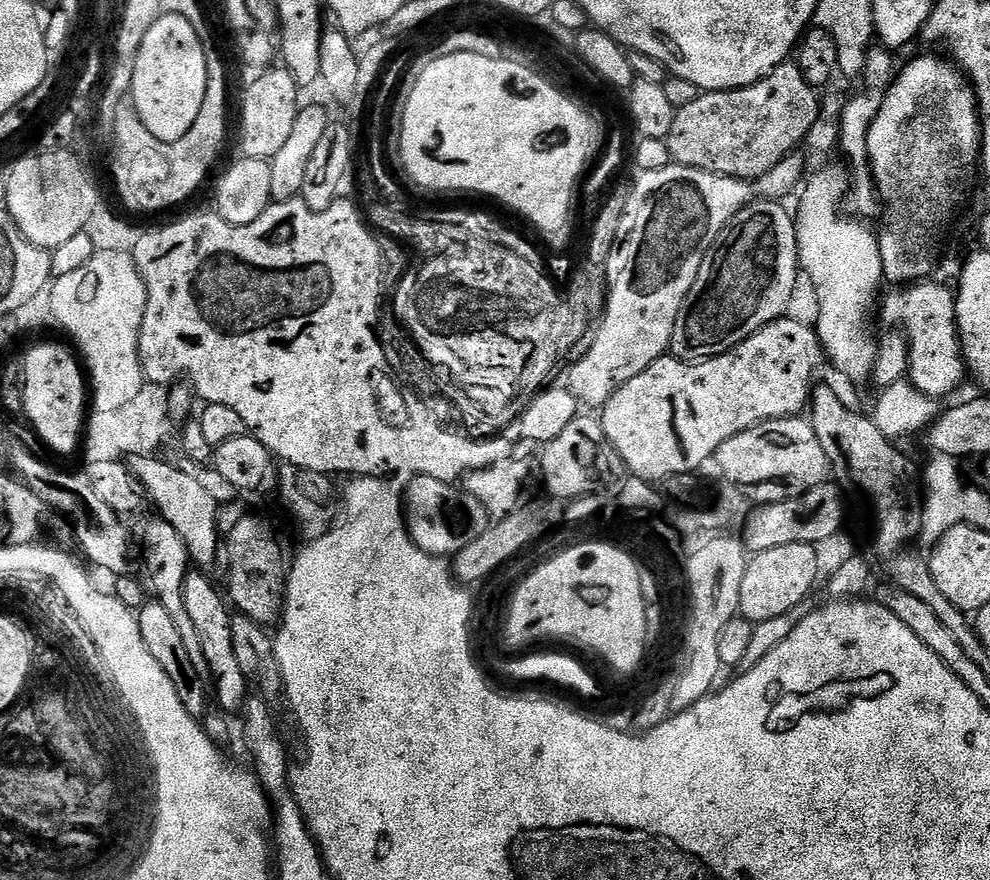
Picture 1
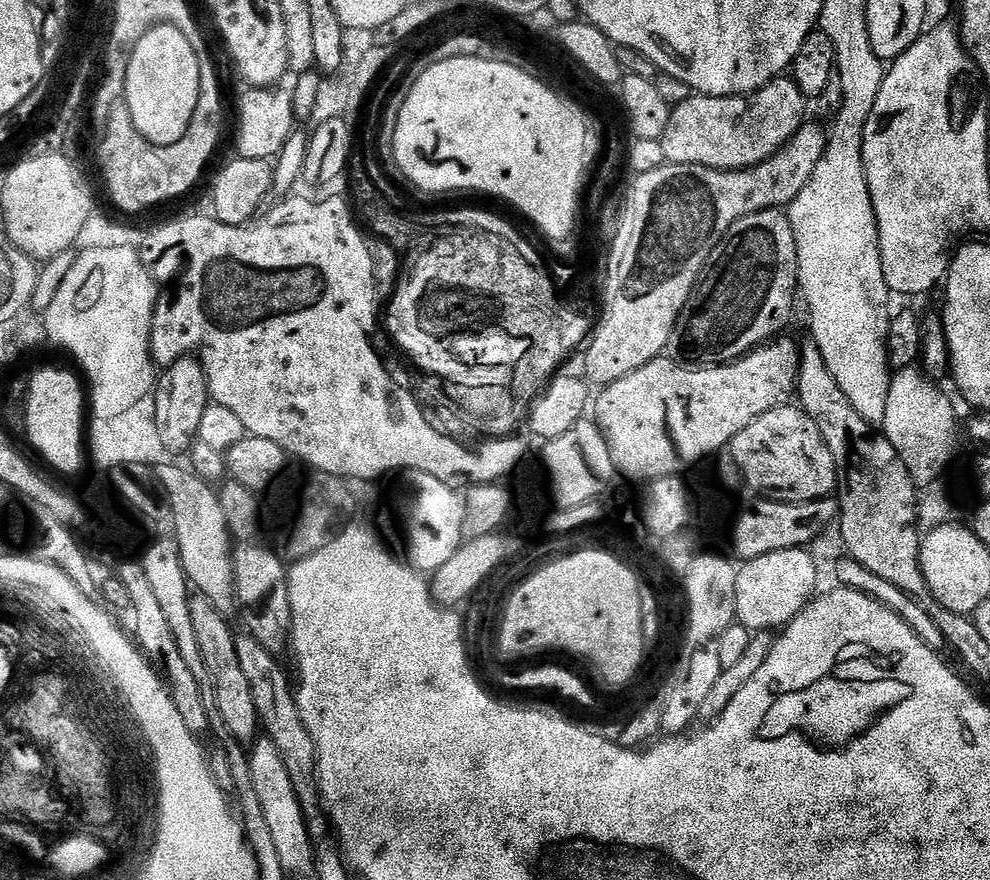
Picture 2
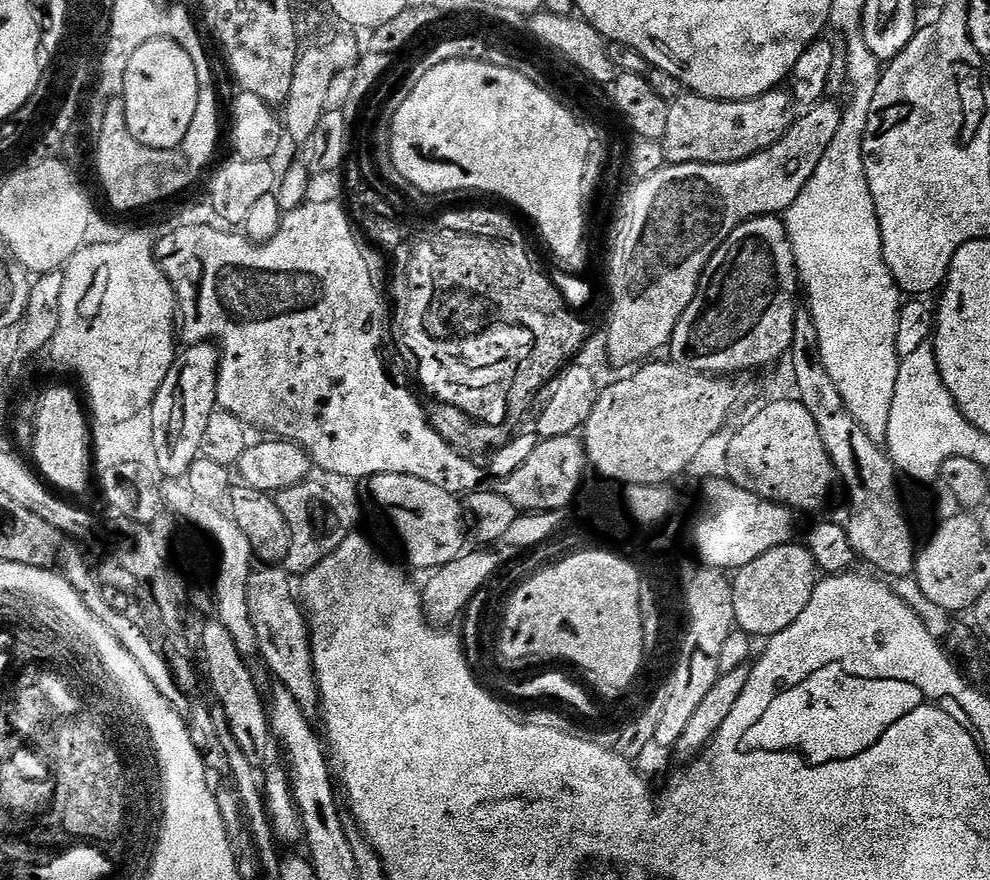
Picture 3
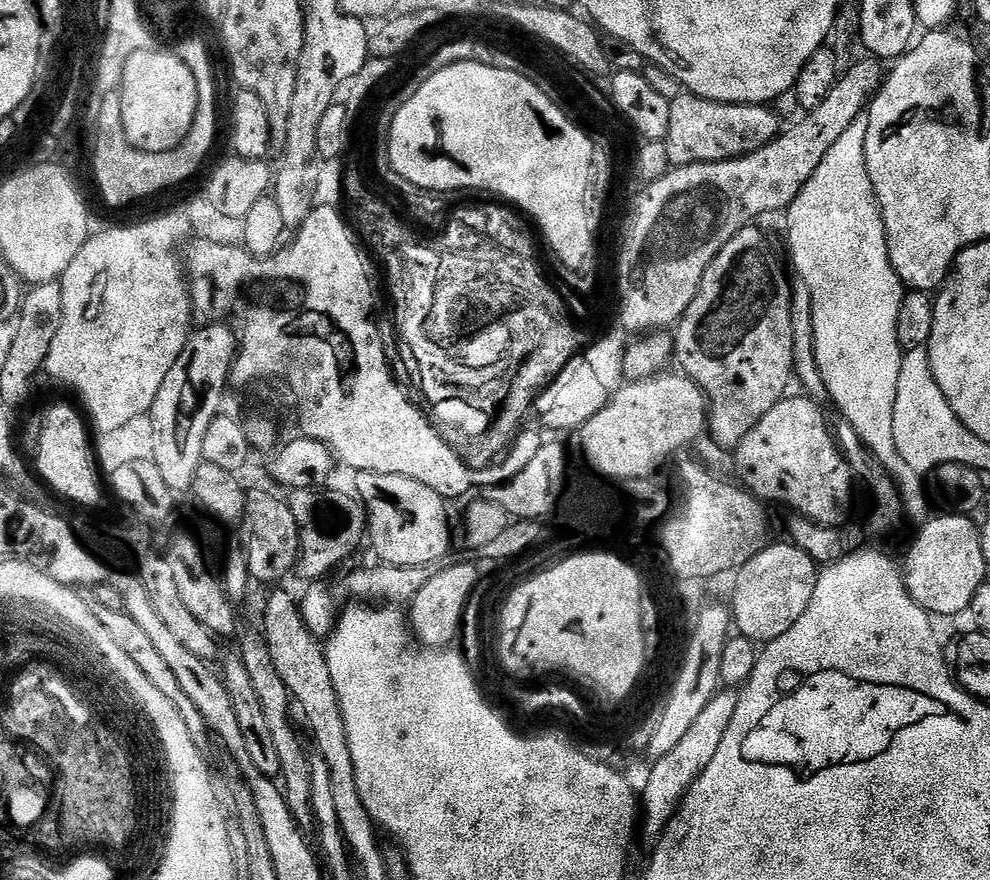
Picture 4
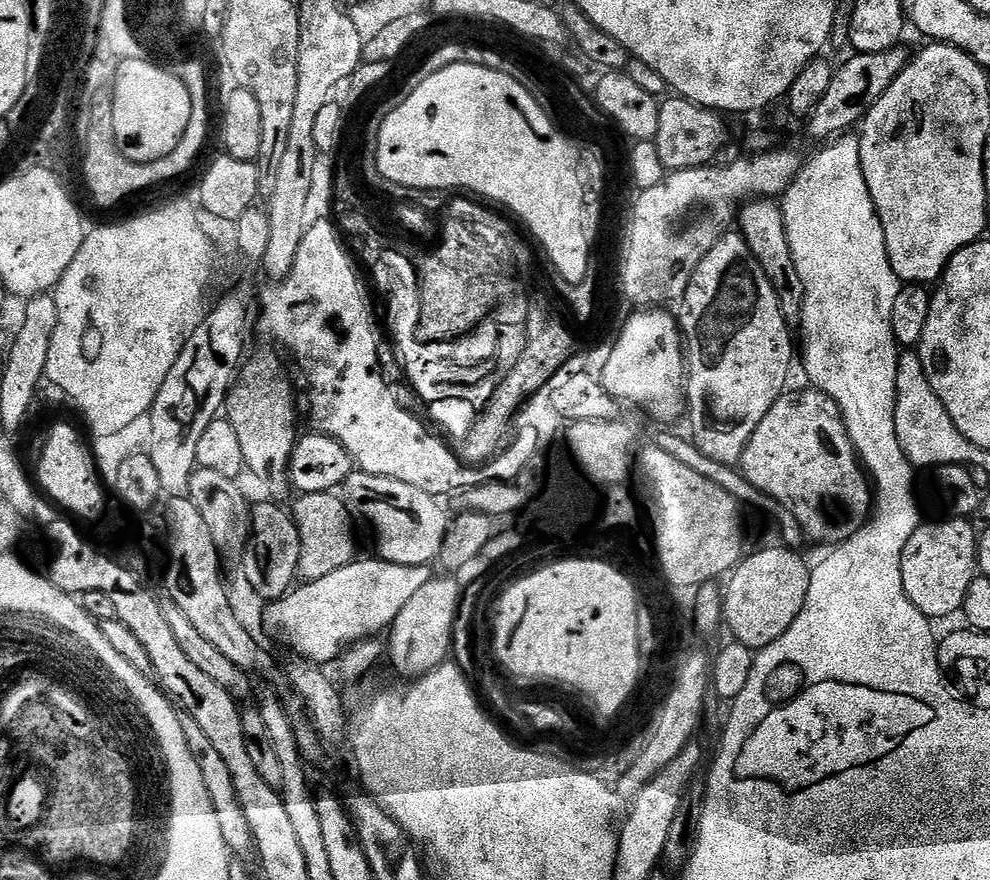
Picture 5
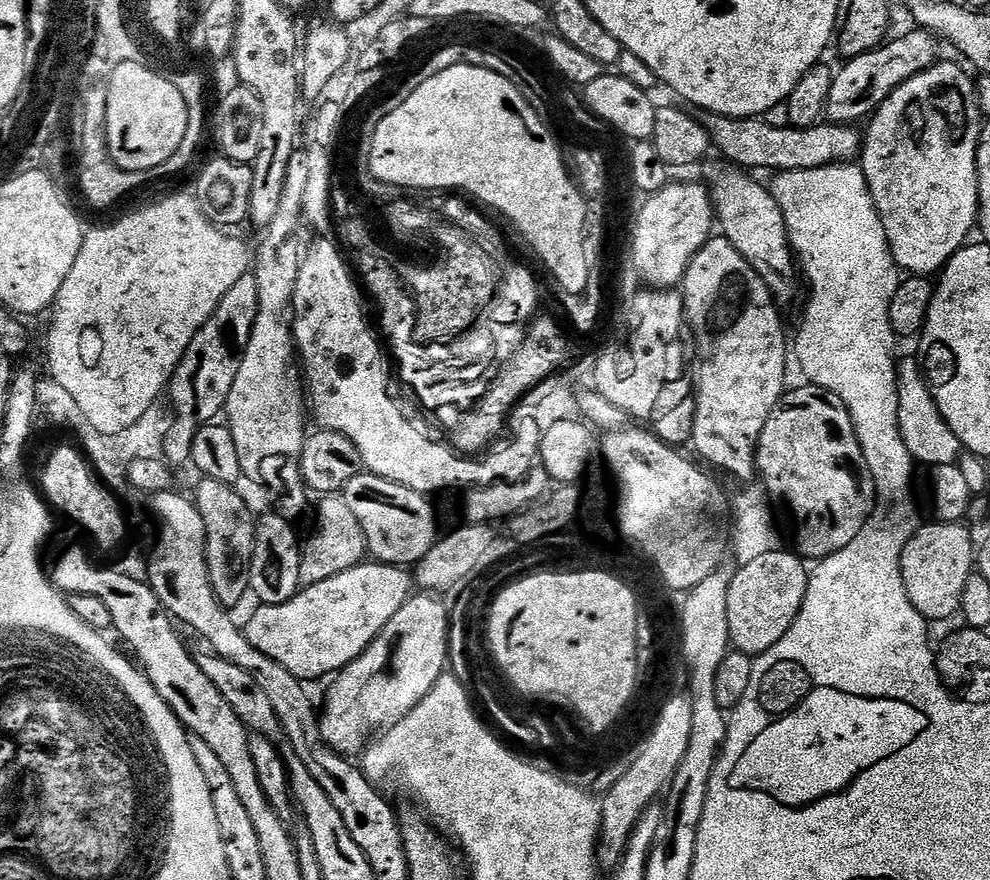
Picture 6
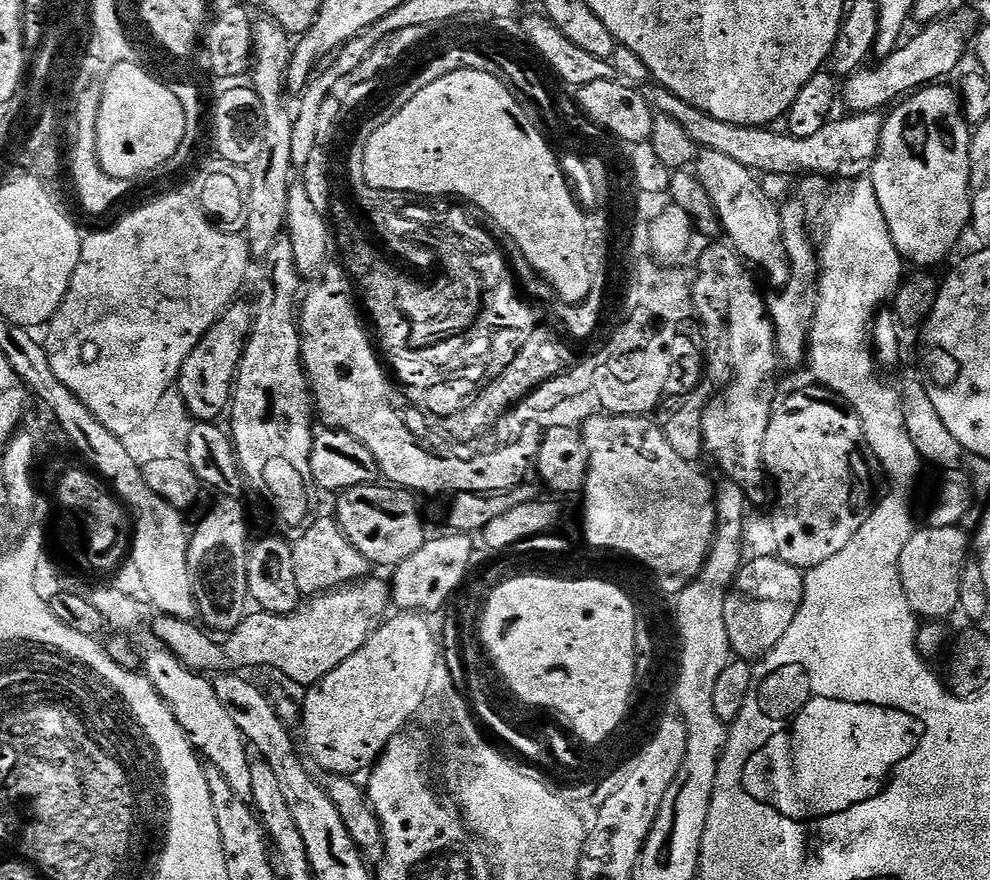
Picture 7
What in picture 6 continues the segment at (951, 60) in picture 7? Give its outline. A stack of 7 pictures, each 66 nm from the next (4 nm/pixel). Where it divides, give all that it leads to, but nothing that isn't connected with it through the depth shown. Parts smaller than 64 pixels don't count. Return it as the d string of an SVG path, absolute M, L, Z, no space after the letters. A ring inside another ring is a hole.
M911 30L897 40L887 42L861 56L853 56L847 61L844 69L839 69L834 78L834 86L830 86L827 119L834 124L855 125L856 120L867 121L876 112L898 86L902 86L910 78L922 74L937 63L937 41L923 30Z

